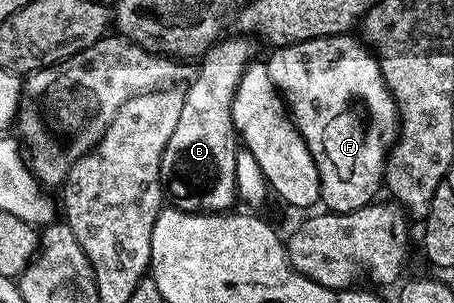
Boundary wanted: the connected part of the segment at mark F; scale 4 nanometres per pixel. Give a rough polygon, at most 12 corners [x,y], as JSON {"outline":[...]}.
{"outline":[[347,33],[266,58],[323,205],[382,190],[400,129],[375,53]]}

